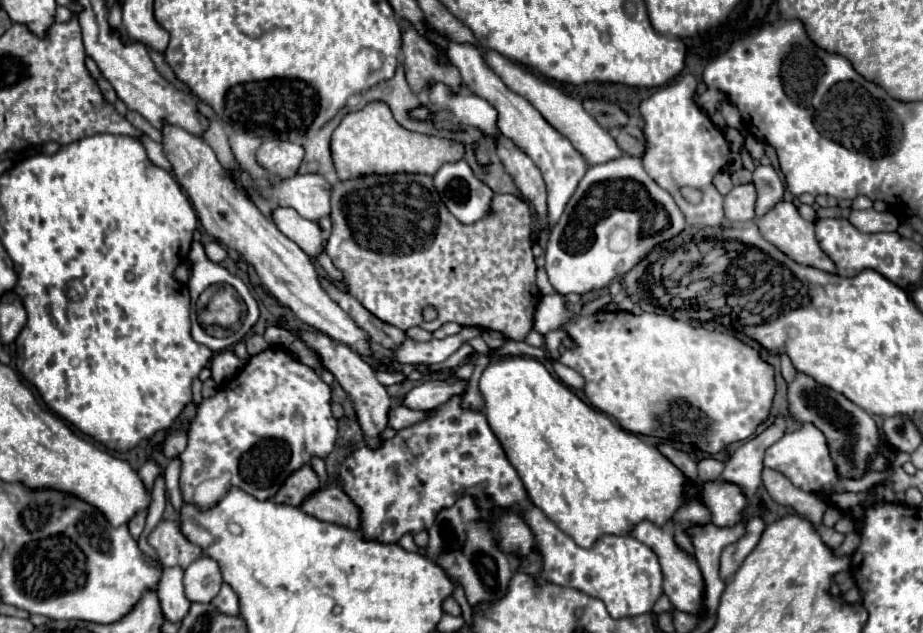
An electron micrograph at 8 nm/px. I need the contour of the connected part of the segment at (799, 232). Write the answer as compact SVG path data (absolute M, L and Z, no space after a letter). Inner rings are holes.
M780 200L770 212L766 212L766 216L760 216L756 220L762 236L772 242L778 250L782 250L784 254L788 254L792 260L800 262L800 264L806 264L806 266L814 266L814 268L820 268L824 272L830 272L834 274L836 272L836 266L834 262L822 252L822 248L818 246L816 242L816 230L814 230L814 222L808 222L800 216L798 208L792 204L792 202L786 202L786 200Z

